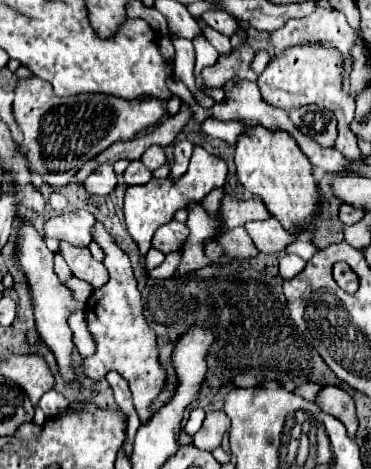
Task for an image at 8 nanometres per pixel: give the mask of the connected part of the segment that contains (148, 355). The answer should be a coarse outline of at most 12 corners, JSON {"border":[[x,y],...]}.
{"border":[[96,222],[110,280],[84,306],[92,382],[130,384],[140,422],[166,384],[128,256]]}

